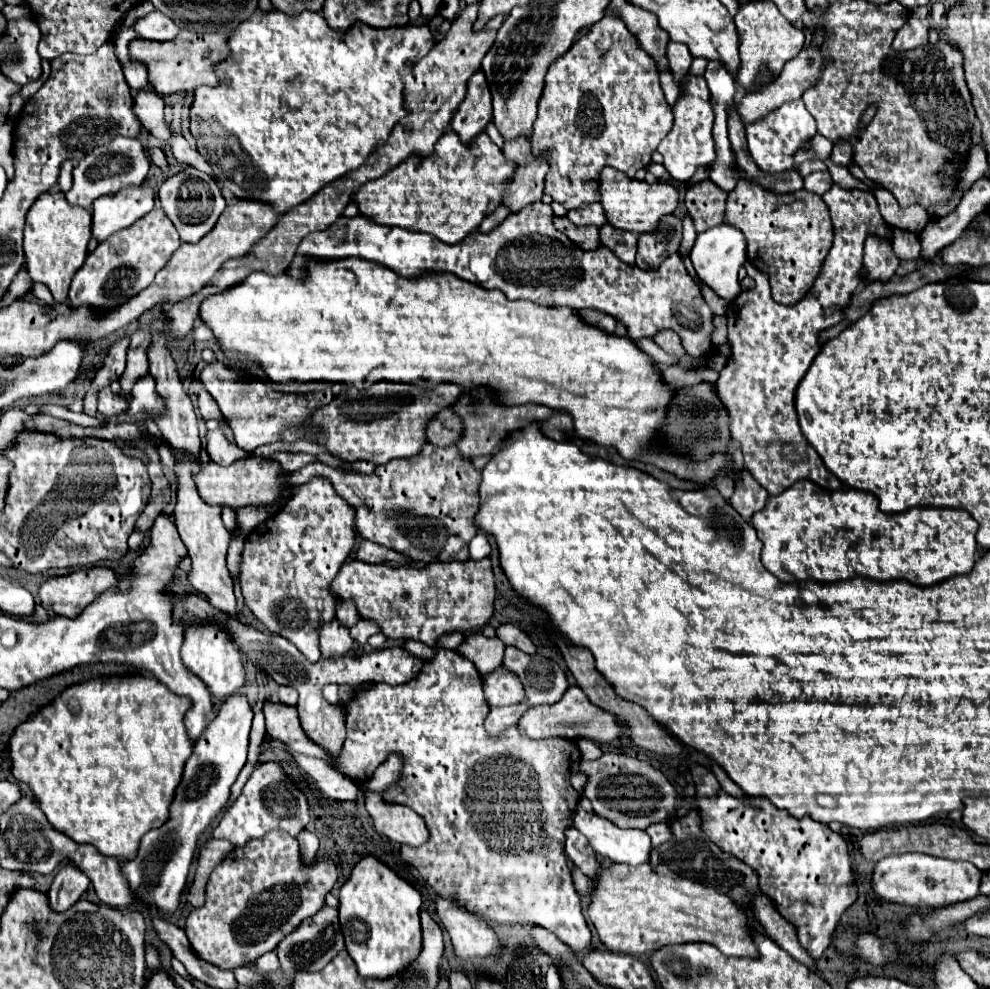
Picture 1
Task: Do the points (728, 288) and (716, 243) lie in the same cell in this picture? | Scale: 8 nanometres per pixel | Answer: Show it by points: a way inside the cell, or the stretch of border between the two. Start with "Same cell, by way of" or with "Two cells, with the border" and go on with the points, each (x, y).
Same cell, by way of (721, 281)

